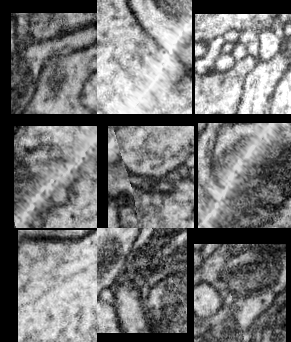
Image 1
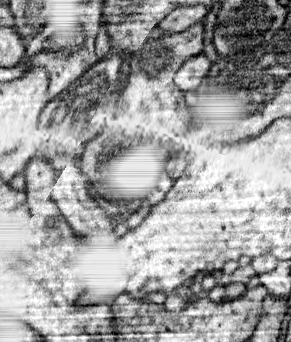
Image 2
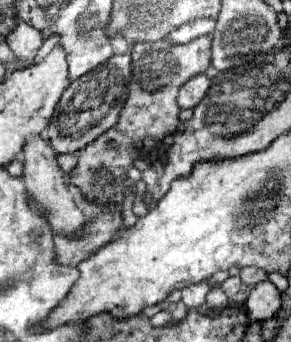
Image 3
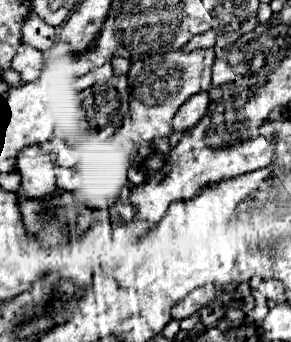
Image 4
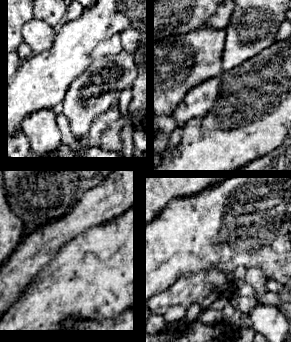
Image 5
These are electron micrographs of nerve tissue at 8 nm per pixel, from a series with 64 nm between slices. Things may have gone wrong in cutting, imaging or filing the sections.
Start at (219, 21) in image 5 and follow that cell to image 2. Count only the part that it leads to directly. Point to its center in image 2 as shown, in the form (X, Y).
(182, 17)

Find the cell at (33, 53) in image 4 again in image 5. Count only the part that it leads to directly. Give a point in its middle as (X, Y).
(38, 34)

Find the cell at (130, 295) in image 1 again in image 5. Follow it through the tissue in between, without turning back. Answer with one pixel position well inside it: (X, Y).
(41, 128)

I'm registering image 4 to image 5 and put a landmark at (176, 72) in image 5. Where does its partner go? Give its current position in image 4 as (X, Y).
(167, 90)

